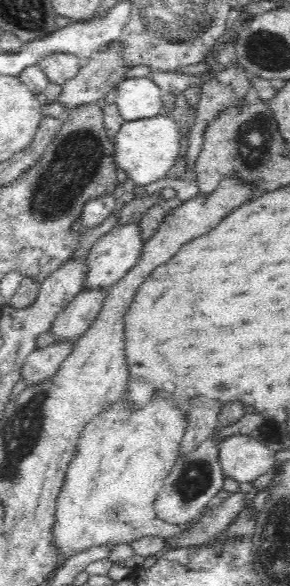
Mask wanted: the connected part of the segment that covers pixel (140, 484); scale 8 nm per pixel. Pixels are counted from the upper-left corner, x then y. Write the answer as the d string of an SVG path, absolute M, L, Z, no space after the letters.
M126 395L120 402L106 405L86 424L78 440L76 453L67 469L64 487L58 496L54 536L55 546L61 553L61 561L72 557L78 551L84 551L94 545L100 547L110 541L116 544L130 544L131 541L148 535L167 540L188 531L184 524L180 527L158 519L154 507L165 479L179 457L179 447L188 427L186 415L186 411L182 411L170 399L154 397L146 407L136 409Z

